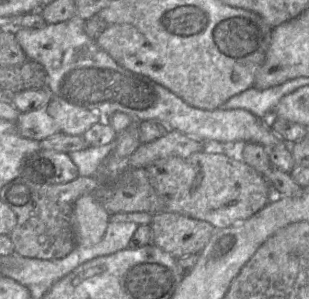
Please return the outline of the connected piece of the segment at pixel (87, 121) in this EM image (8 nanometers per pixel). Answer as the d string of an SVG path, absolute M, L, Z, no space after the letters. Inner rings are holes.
M49 96L40 108L20 113L16 127L22 137L40 142L54 135L83 136L101 121L104 118L97 112Z

